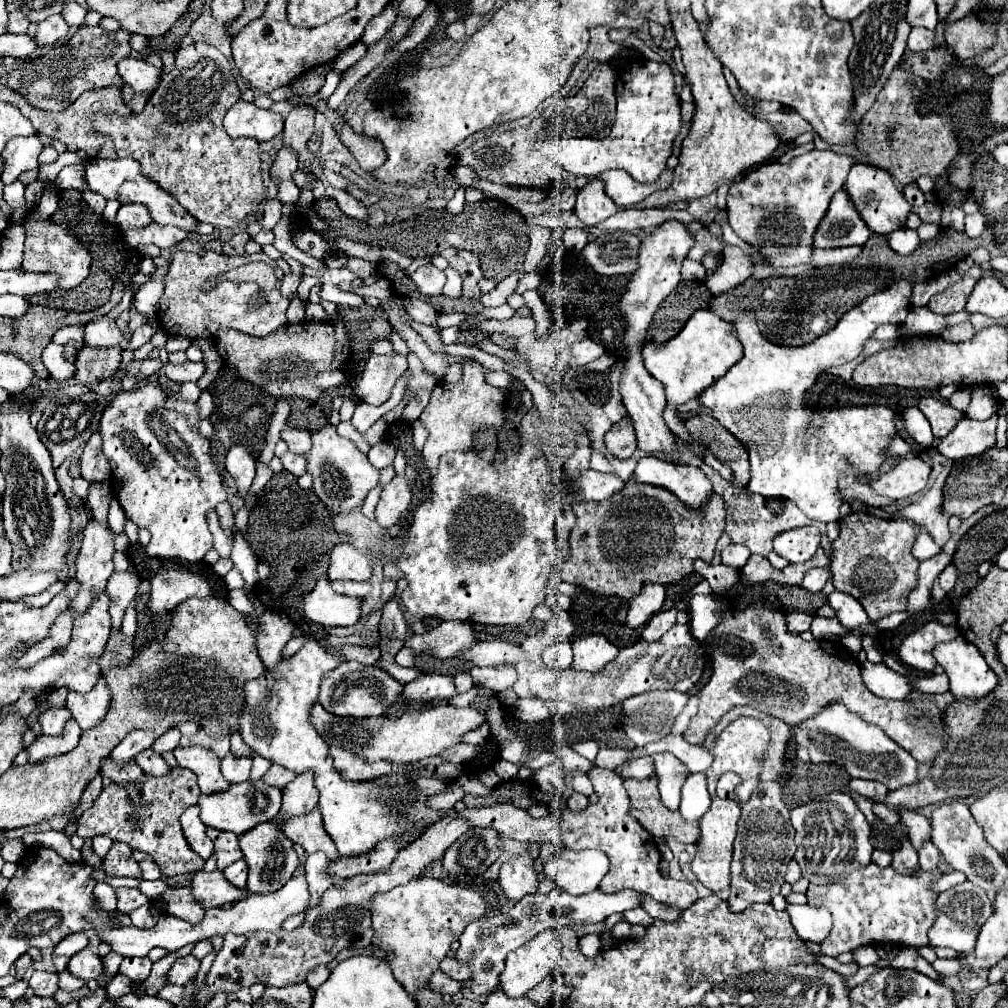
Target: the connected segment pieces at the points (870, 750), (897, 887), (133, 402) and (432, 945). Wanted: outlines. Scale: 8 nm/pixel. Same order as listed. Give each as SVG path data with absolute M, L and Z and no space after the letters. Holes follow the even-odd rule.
M831 702L825 706L825 710L819 710L815 716L799 722L791 728L793 740L797 746L809 748L811 762L835 762L851 774L851 778L871 778L883 782L887 788L901 788L907 784L917 782L915 780L915 758L907 754L897 742L887 740L883 730L879 726L865 722L857 714L851 714L841 702ZM853 750L859 752L859 758L853 762Z
M875 862L855 870L851 876L847 876L844 882L827 884L827 886L815 886L809 884L807 890L807 904L825 908L831 912L833 918L833 928L829 936L821 942L821 954L823 956L833 956L837 958L843 952L853 952L861 946L883 946L883 944L893 944L897 948L901 946L927 946L929 938L927 932L937 920L937 892L931 890L931 884L935 884L943 876L943 870L935 868L931 872L927 870L915 870L915 874L899 874L893 866L877 866Z
M155 380L147 382L137 390L121 390L113 396L107 410L103 410L99 434L103 438L103 454L117 466L113 470L111 488L125 512L125 516L139 528L149 530L151 544L147 544L149 556L159 558L185 558L189 562L199 562L213 546L211 532L207 528L207 512L215 510L219 502L227 500L227 490L223 488L221 476L211 456L209 440L201 436L189 424L185 414L165 408L167 388Z
M419 876L403 886L395 886L393 890L375 894L375 898L371 898L371 922L375 930L373 946L385 952L385 962L391 966L393 976L407 990L407 994L415 998L419 990L429 988L429 978L433 976L433 972L439 970L439 964L447 958L447 952L451 950L451 944L463 934L467 924L487 916L489 912L491 912L491 906L485 900L485 894L479 886L447 884L433 876Z

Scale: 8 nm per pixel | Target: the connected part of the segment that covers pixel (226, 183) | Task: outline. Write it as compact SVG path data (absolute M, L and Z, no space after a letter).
M195 42L175 52L175 68L165 74L159 88L139 114L119 118L117 114L93 114L91 124L97 132L109 136L117 148L119 158L135 158L141 164L143 176L151 178L177 198L193 218L215 226L233 228L249 214L257 214L265 200L265 188L261 178L261 148L255 138L231 138L223 128L227 110L241 98L237 82L231 72L231 62L209 44Z

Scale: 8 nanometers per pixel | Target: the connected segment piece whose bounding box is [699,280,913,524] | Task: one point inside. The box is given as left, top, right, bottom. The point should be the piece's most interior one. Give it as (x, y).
(795, 453)

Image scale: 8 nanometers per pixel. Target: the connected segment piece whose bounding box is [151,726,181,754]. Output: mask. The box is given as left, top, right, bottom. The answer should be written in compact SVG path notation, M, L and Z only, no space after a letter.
M173 726L173 730L169 730L167 734L163 734L151 748L153 748L157 754L163 754L163 752L173 750L173 748L179 744L179 740L181 740L181 732L179 732L177 726Z

